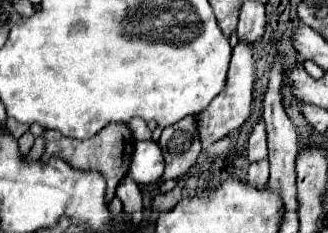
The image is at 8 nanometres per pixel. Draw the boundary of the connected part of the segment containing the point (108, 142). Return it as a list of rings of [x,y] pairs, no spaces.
[[[112,123],[112,125],[104,127],[100,133],[96,133],[96,137],[90,137],[90,139],[84,139],[84,141],[64,137],[62,133],[56,133],[56,131],[44,131],[44,139],[46,139],[46,151],[42,155],[44,159],[48,159],[52,155],[60,155],[64,161],[68,161],[76,169],[96,169],[96,171],[100,171],[106,177],[106,183],[108,183],[106,199],[112,201],[118,183],[128,173],[128,163],[131,161],[135,148],[135,140],[132,131],[128,129],[128,125]]]

